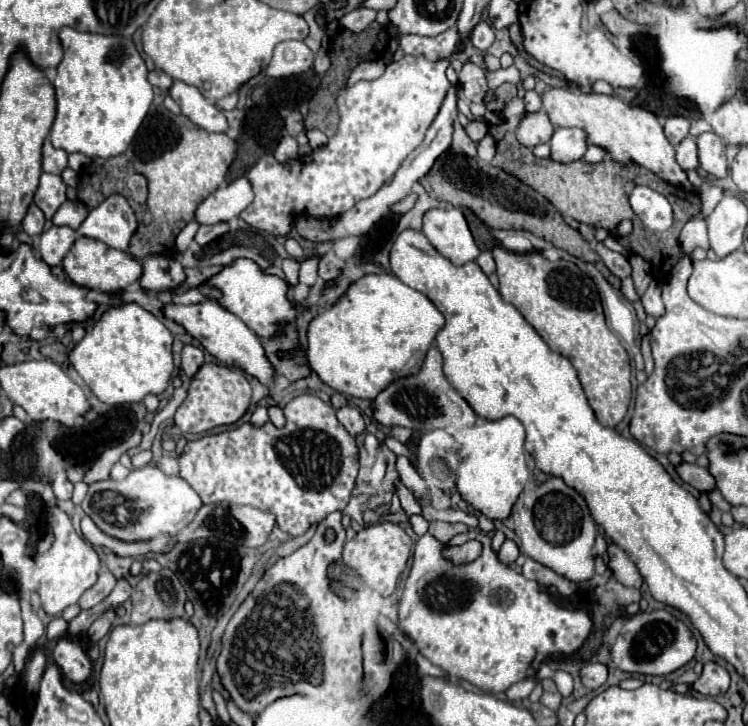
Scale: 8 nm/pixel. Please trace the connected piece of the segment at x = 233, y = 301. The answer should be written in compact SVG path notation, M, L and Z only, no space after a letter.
M238 259L230 267L224 267L222 273L210 279L210 287L222 293L220 305L238 315L258 337L268 339L276 331L276 323L294 321L296 309L286 299L286 281L274 275L266 275L254 261Z

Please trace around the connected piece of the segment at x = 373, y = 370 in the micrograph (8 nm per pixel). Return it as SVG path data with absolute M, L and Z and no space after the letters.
M390 273L364 275L308 325L308 365L334 391L374 399L392 383L416 351L428 351L444 317L436 305Z

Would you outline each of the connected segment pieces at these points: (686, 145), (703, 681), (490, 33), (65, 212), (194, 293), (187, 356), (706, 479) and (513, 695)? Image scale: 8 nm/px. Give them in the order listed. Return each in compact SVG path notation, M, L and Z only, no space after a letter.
M686 137L678 147L676 147L676 161L684 171L696 169L698 167L698 151L696 151L696 141L694 137Z
M706 663L702 675L692 685L672 685L676 693L690 693L696 691L706 697L724 695L730 687L730 675L720 663Z
M480 21L470 33L470 41L474 43L474 47L486 51L494 43L494 29L486 21Z
M66 201L66 203L62 203L62 207L52 217L52 223L54 225L68 225L72 229L78 229L80 223L86 219L86 215L88 215L88 207L84 203Z
M188 289L186 293L176 293L172 297L174 303L200 303L204 299L206 299L206 295L202 295L198 289Z
M184 345L184 349L182 349L182 369L186 371L186 375L192 377L200 369L202 363L204 363L202 349L198 349L194 345Z
M682 461L680 465L676 465L676 473L680 475L682 481L686 481L692 487L696 487L698 491L714 489L714 477L704 467L698 467L694 463L684 463Z
M524 679L524 681L518 681L514 683L512 687L508 687L506 691L506 697L512 699L512 701L518 701L518 699L526 699L530 695L530 691L534 689L534 679Z

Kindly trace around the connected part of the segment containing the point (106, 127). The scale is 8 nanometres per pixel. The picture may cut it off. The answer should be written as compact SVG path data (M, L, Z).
M62 27L58 39L64 51L64 59L56 67L56 79L52 83L56 89L56 119L50 129L52 145L64 149L66 153L84 153L88 157L110 159L122 155L142 125L154 97L152 85L146 79L148 69L142 57L138 55L132 39L124 37L82 33L72 27Z

